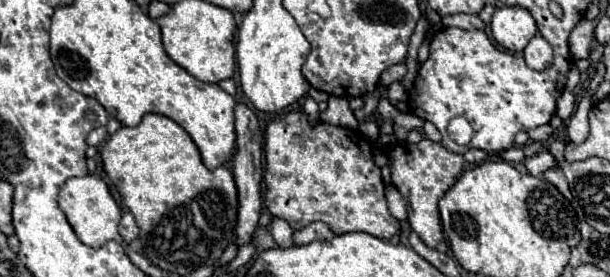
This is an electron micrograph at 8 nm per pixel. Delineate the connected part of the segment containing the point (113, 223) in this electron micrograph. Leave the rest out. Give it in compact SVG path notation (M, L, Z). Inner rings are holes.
M91 174L81 178L69 178L65 186L59 192L59 208L67 216L71 228L75 230L77 238L89 246L89 248L101 248L109 240L119 240L119 220L121 220L121 208L113 200L107 184Z

